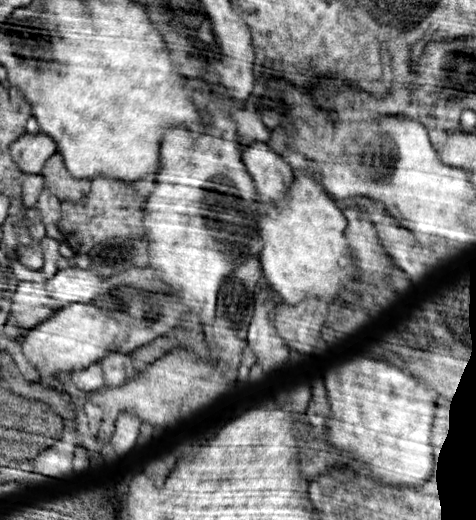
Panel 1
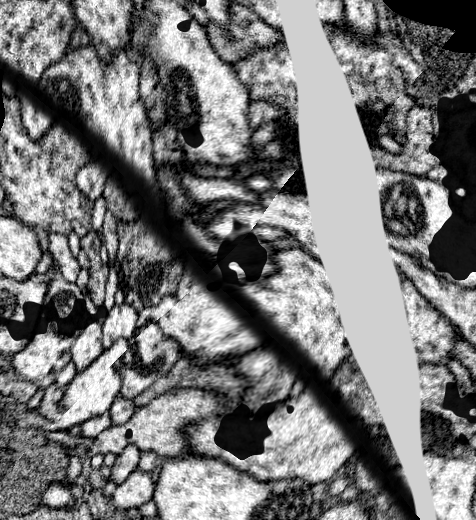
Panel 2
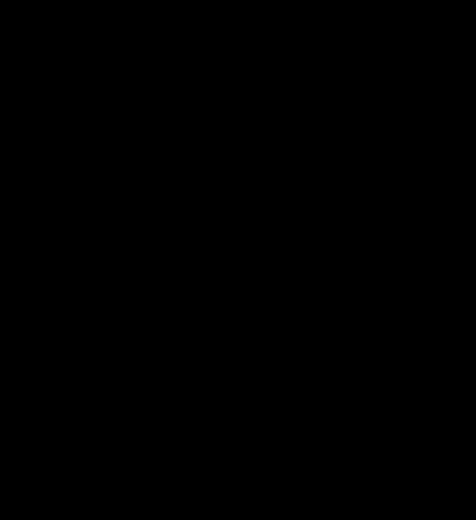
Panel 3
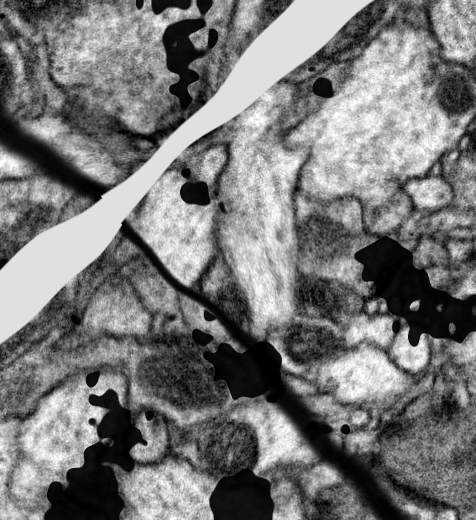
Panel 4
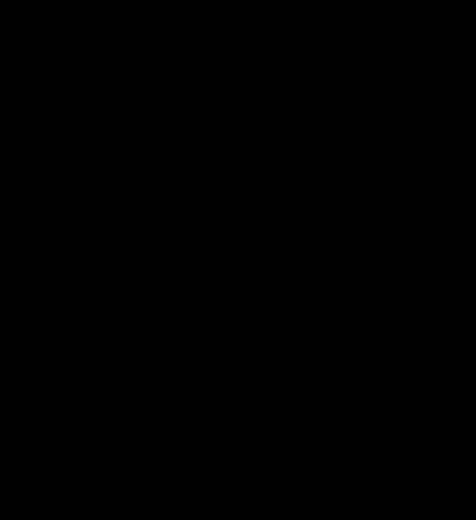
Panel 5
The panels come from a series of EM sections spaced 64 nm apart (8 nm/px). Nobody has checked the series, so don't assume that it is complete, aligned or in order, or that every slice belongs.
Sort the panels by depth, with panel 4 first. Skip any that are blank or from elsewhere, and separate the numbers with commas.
4, 1, 2

